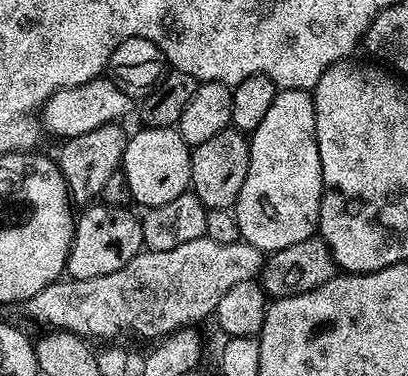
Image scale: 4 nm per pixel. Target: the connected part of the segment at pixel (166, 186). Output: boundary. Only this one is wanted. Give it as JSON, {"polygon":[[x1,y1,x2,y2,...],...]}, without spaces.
{"polygon":[[147,126,138,131,138,134,128,135,119,167,120,173,124,174,127,180,129,197,134,203,138,202,141,208,167,204,170,200,175,200,175,196,190,189,191,148,183,140,180,130,172,126]]}

